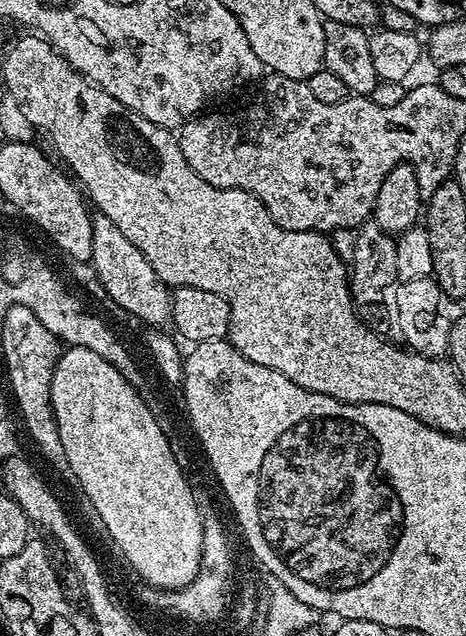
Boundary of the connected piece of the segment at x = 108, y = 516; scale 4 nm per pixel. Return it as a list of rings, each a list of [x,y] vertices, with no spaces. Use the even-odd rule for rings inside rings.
[[[73,345],[61,352],[50,383],[52,410],[66,451],[66,469],[76,476],[86,500],[100,516],[112,541],[124,552],[132,569],[156,591],[185,589],[200,574],[203,519],[198,497],[188,486],[188,473],[179,465],[170,443],[139,391],[98,351]]]

